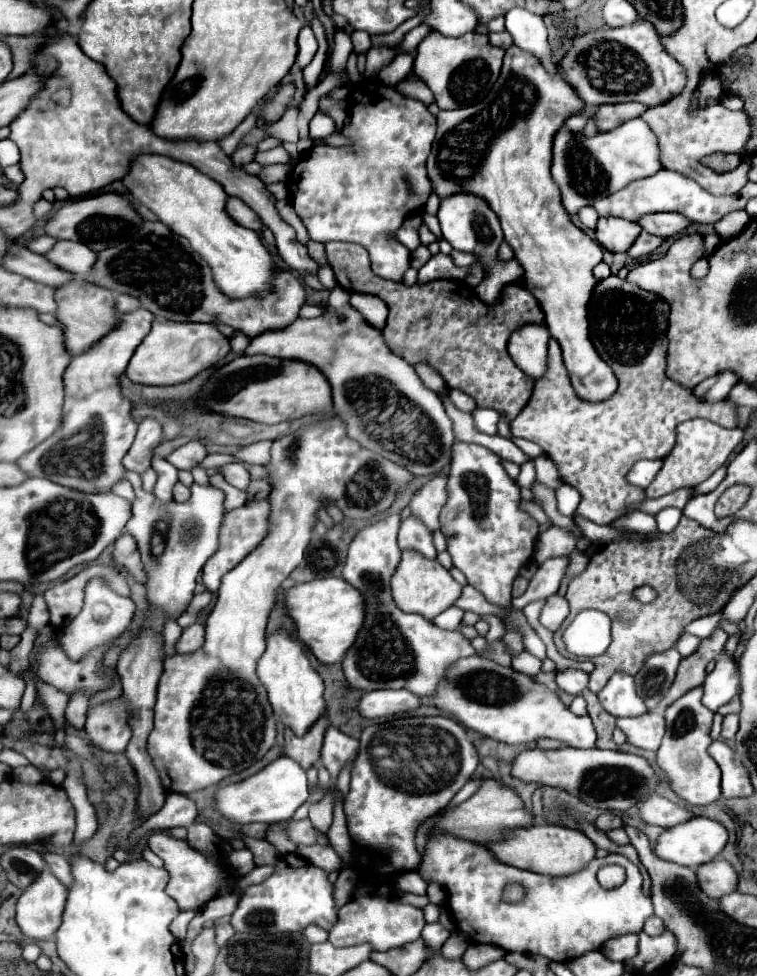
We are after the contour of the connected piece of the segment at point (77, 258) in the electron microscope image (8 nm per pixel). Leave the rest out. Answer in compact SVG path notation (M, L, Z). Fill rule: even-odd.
M56 241L56 245L44 253L44 257L58 265L58 269L68 269L72 275L84 275L92 265L96 253L90 251L84 243L76 241Z

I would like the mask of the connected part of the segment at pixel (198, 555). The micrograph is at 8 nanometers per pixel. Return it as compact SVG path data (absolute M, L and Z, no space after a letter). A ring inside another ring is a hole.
M126 471L126 479L132 483L136 499L132 503L132 519L126 525L126 533L130 533L136 543L144 563L146 573L146 599L148 599L148 617L142 619L138 629L130 631L130 641L122 649L126 651L134 639L148 627L154 633L162 635L166 621L176 621L190 605L194 597L196 577L204 563L218 549L218 529L224 517L224 493L216 487L192 485L192 497L186 503L172 501L170 505L158 505L152 493L142 489L142 479L134 471Z

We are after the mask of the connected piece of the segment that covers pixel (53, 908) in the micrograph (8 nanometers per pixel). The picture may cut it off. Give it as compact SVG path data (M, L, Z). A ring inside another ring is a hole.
M40 873L18 899L16 923L20 931L34 941L54 939L62 923L66 897L68 889L52 873Z

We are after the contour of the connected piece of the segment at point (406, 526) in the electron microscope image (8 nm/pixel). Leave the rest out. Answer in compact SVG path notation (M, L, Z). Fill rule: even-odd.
M408 517L402 521L400 525L400 533L398 533L398 547L402 551L406 549L416 549L418 553L422 553L424 557L436 559L436 549L432 545L432 535L430 531L414 517Z

